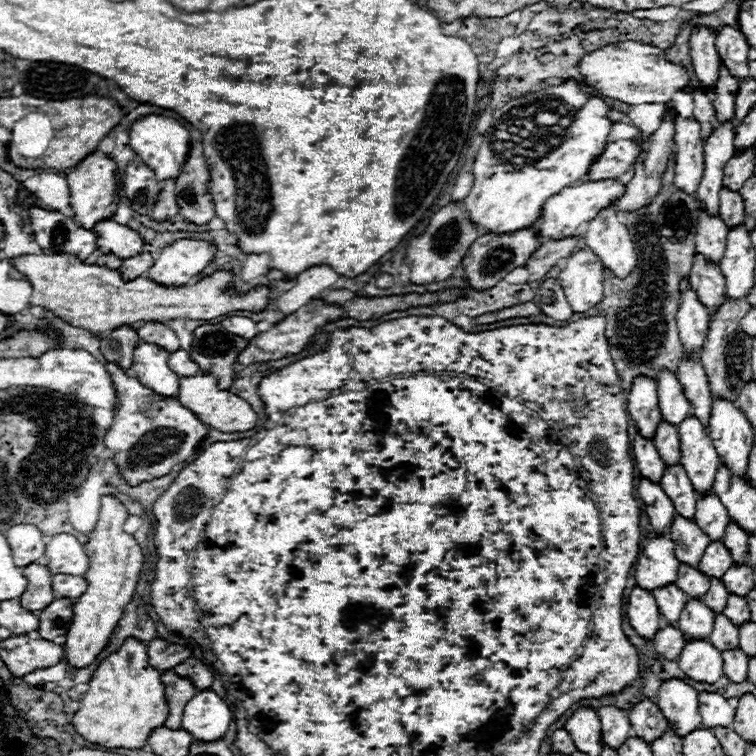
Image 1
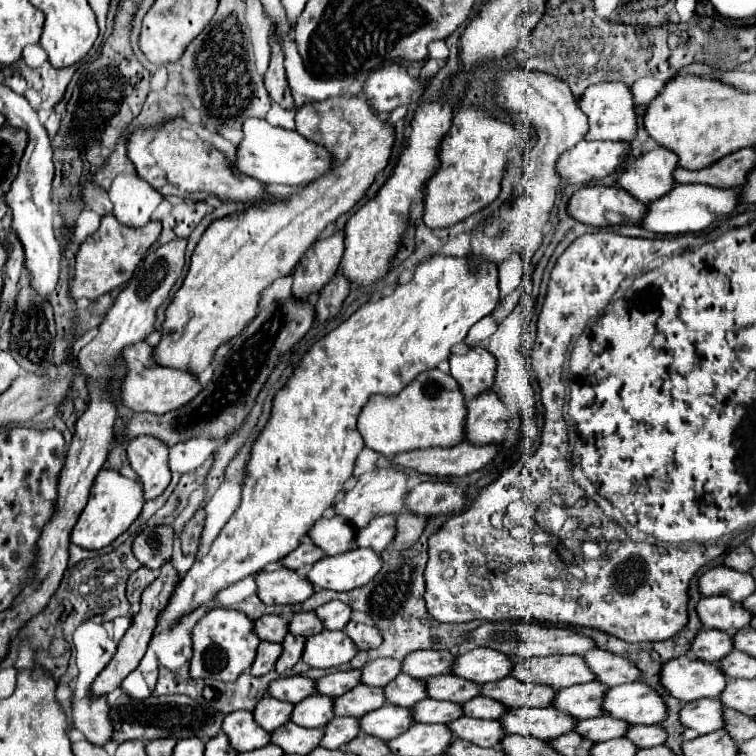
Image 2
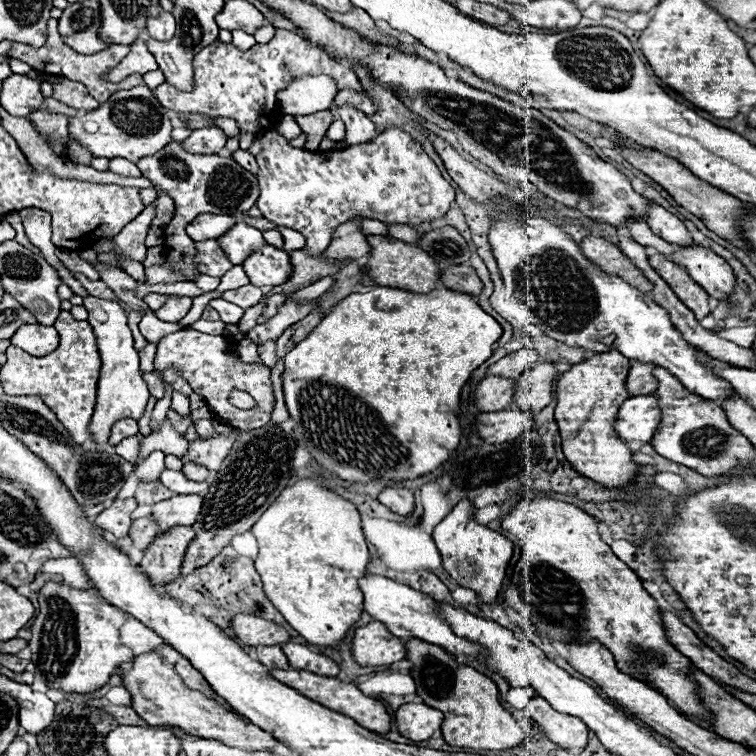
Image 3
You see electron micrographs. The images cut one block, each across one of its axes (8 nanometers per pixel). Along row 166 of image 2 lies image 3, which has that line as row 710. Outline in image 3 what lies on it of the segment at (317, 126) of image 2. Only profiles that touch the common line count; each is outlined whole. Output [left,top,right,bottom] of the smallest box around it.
[270,668,390,734]

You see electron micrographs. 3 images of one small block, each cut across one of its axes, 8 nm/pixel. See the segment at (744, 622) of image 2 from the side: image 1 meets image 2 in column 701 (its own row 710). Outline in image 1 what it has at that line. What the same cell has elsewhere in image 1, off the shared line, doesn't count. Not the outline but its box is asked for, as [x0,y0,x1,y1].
[598,706,632,750]

